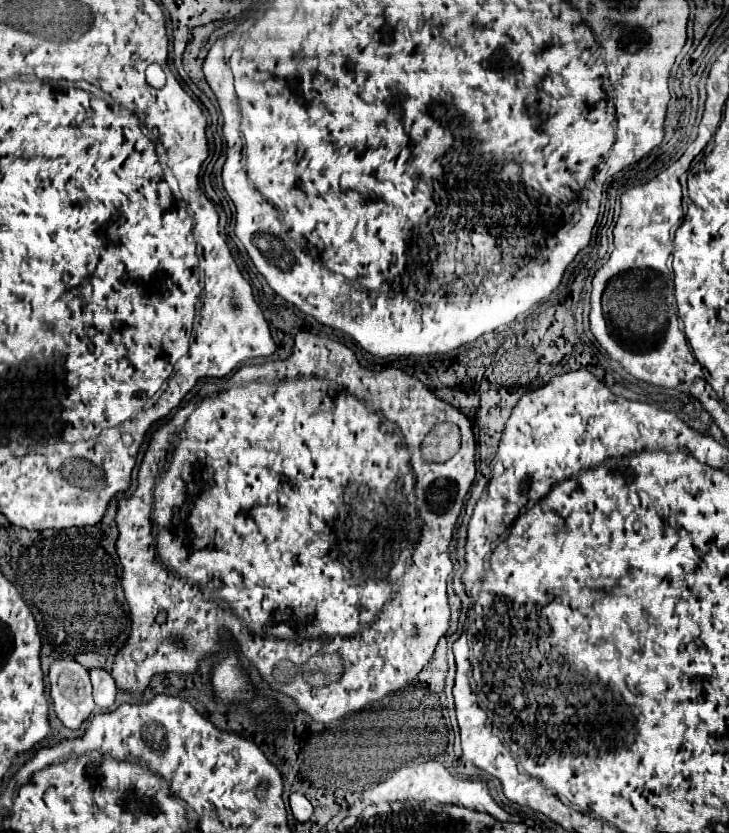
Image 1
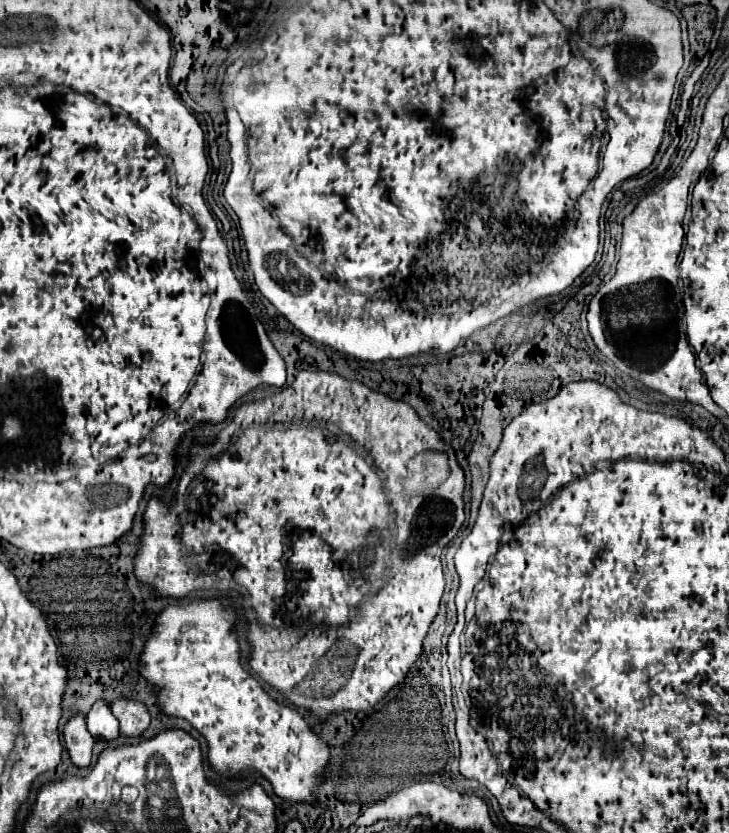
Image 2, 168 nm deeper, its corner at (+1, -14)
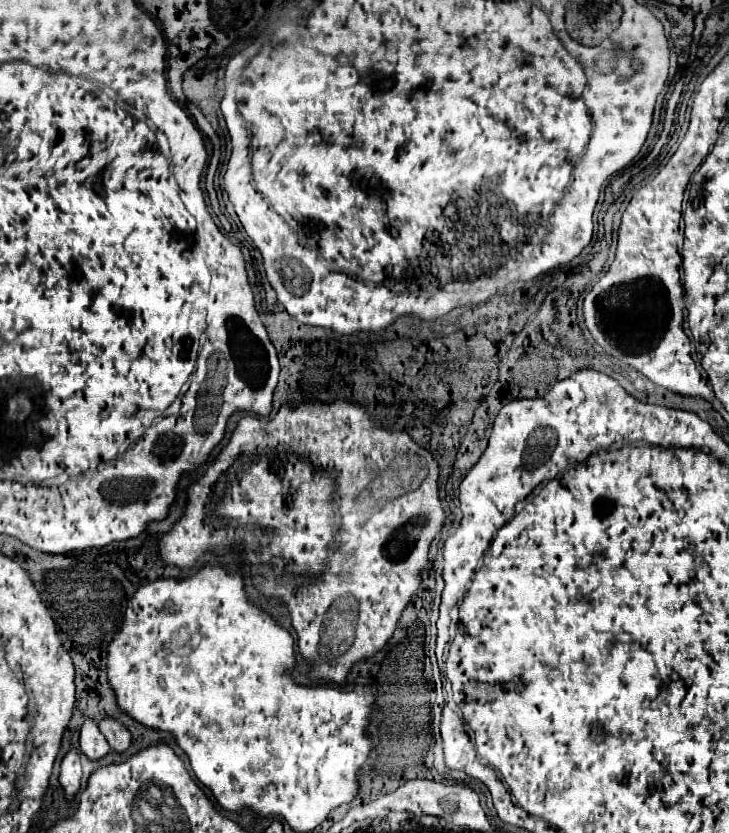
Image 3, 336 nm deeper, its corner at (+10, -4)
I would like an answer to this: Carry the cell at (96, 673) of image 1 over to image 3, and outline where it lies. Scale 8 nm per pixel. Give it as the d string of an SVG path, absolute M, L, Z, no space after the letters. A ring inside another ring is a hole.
M86 719L84 721L82 731L80 731L80 749L90 759L102 759L110 751L110 745L104 739L102 731L98 729L98 721L96 719Z

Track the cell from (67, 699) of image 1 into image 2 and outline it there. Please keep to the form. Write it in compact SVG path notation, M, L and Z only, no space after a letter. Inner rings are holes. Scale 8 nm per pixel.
M77 715L75 719L71 719L67 725L65 725L65 731L63 731L63 737L65 737L65 745L69 749L69 755L71 755L71 761L77 765L77 767L87 767L91 763L91 757L93 757L93 737L91 733L87 731L87 725L85 725L85 719L81 715Z

